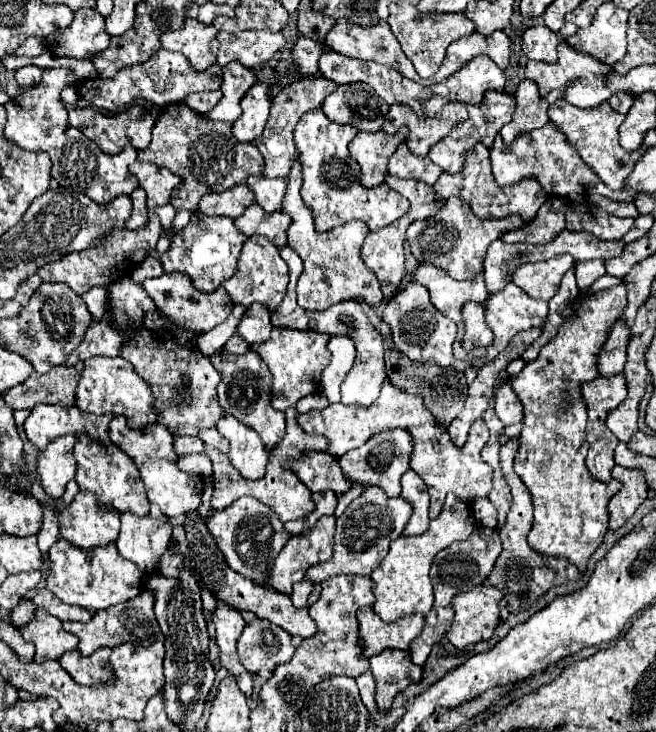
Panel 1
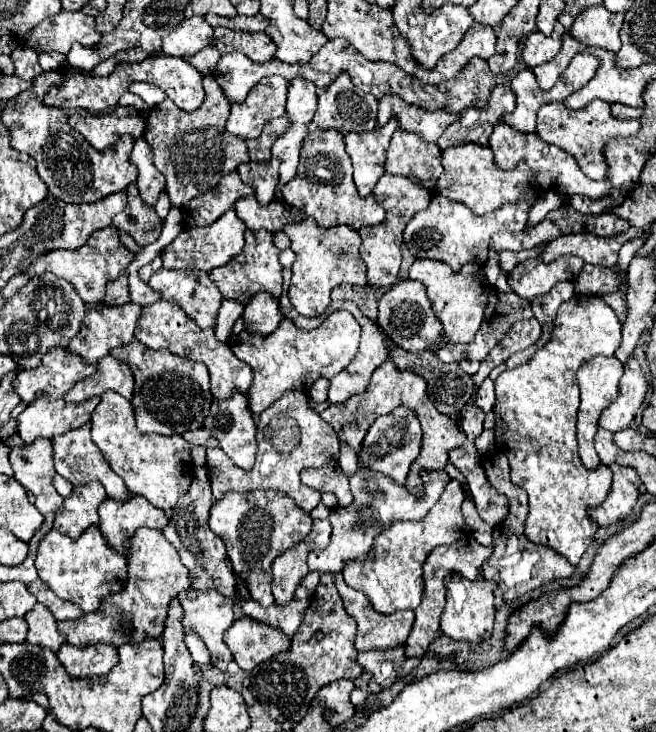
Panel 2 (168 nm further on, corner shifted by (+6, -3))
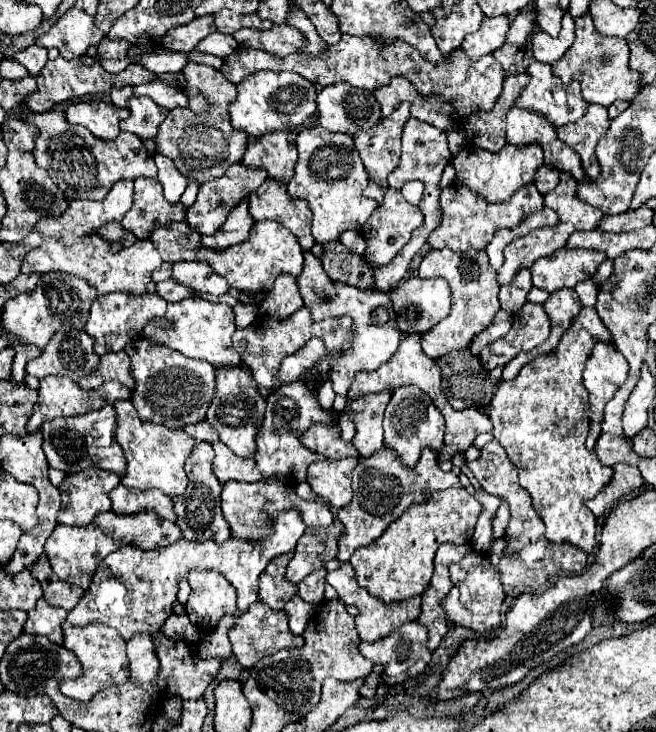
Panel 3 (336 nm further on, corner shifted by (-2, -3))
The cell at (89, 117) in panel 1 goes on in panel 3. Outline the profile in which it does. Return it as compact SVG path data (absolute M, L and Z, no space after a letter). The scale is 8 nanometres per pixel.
M90 99L90 101L74 101L64 111L66 121L74 125L82 125L90 129L100 139L116 139L120 133L119 123L129 117L128 108L118 108L102 99Z

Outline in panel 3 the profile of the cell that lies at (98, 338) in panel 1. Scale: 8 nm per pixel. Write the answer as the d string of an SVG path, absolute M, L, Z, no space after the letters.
M108 293L108 295L98 295L98 299L94 301L92 309L90 309L90 317L84 325L84 331L96 341L94 343L94 351L98 355L104 355L108 351L122 351L126 347L126 343L130 343L138 331L140 325L144 329L144 325L154 319L154 317L164 317L166 315L166 301L156 295L156 293L142 293L142 295L130 295L130 293Z

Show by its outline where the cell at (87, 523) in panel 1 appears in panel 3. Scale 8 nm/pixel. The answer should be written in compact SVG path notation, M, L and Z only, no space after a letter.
M96 467L66 475L60 483L62 509L58 513L58 523L76 527L88 525L98 513L110 511L112 503L108 493L116 485L120 485L118 475Z

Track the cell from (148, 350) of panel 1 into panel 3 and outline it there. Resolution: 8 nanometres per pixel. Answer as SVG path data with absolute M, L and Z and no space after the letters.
M148 339L132 341L124 351L132 361L132 377L136 381L130 401L140 419L182 429L184 425L206 417L208 403L214 395L214 367L210 363L184 357L180 351Z

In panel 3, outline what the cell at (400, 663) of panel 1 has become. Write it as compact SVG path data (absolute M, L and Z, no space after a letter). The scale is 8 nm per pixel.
M404 623L400 629L392 631L390 635L378 639L376 643L360 643L360 653L372 661L372 663L380 663L384 665L384 669L390 667L392 661L400 663L406 661L406 669L410 669L410 675L418 675L420 671L424 671L424 667L430 661L430 651L426 647L428 643L428 635L426 629L418 623Z

